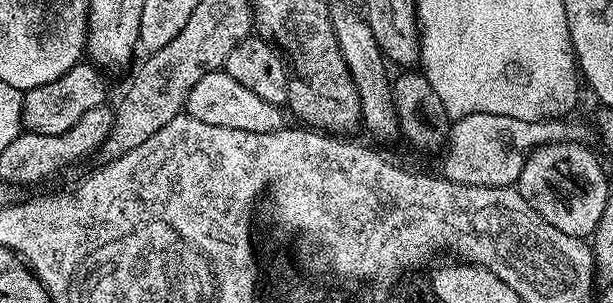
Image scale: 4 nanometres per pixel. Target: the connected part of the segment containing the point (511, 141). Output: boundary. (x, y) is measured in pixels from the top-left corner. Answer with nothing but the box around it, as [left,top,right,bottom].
[441,113,587,187]

